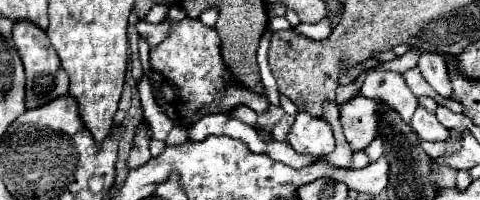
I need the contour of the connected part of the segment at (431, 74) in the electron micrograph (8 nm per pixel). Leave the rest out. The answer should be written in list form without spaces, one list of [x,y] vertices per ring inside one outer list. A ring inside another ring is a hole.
[[[411,48],[411,50],[419,52],[417,68],[421,70],[423,78],[431,84],[431,88],[437,94],[441,94],[443,98],[449,98],[451,96],[451,82],[447,76],[447,66],[445,66],[443,56],[439,52],[429,52],[423,48]]]

